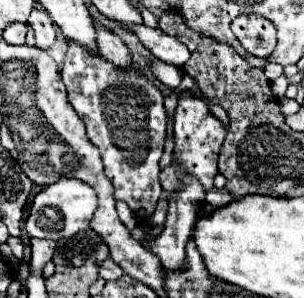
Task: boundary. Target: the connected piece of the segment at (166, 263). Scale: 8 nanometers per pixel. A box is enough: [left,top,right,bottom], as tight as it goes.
[143,177,205,271]

